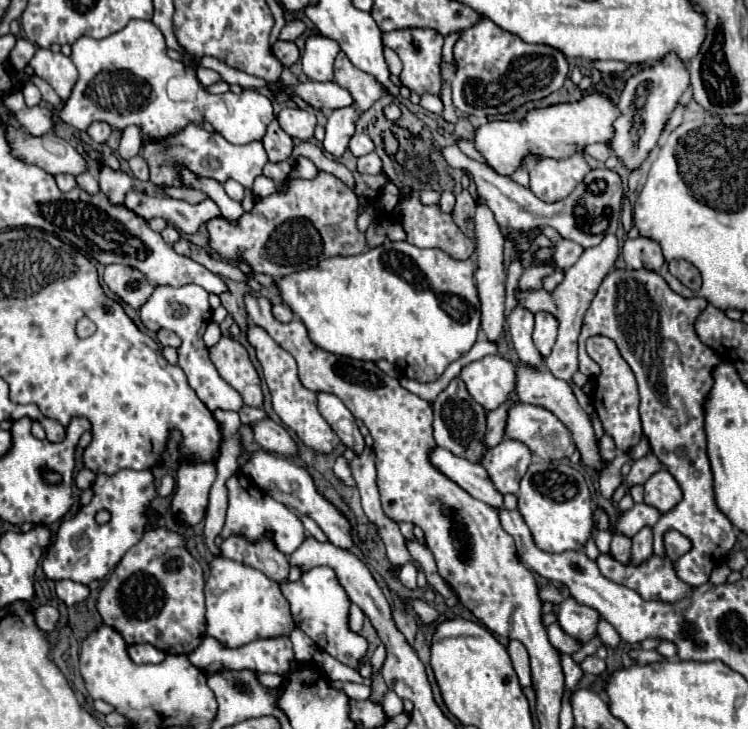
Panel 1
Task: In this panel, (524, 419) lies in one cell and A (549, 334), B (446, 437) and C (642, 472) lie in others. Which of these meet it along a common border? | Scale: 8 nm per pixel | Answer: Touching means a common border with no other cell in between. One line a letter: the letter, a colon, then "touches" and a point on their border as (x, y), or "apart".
A: apart
B: apart
C: apart

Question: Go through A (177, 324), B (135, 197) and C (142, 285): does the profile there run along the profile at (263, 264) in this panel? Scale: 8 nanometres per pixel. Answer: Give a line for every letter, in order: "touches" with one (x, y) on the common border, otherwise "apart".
A: apart
B: touches (212, 217)
C: apart

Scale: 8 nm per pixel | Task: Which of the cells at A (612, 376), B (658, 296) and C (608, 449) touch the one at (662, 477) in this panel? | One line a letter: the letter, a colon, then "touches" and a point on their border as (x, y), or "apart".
A: apart
B: touches (679, 487)
C: apart

